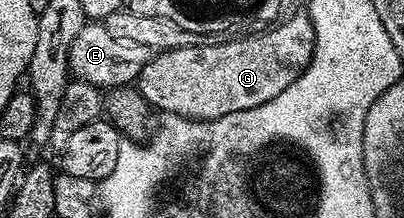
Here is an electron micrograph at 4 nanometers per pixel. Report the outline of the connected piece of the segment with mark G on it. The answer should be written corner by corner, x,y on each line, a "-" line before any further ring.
282,22
251,37
239,38
238,41
221,44
193,42
188,48
156,53
151,62
143,66
139,78
135,81
135,87
154,109
159,108
162,113
171,112
193,120
219,119
235,111
263,106
263,102
271,102
271,98
283,94
283,90
287,90
287,86
295,82
295,78
304,72
313,57
314,37
304,36
303,33
296,32
288,26
288,23

